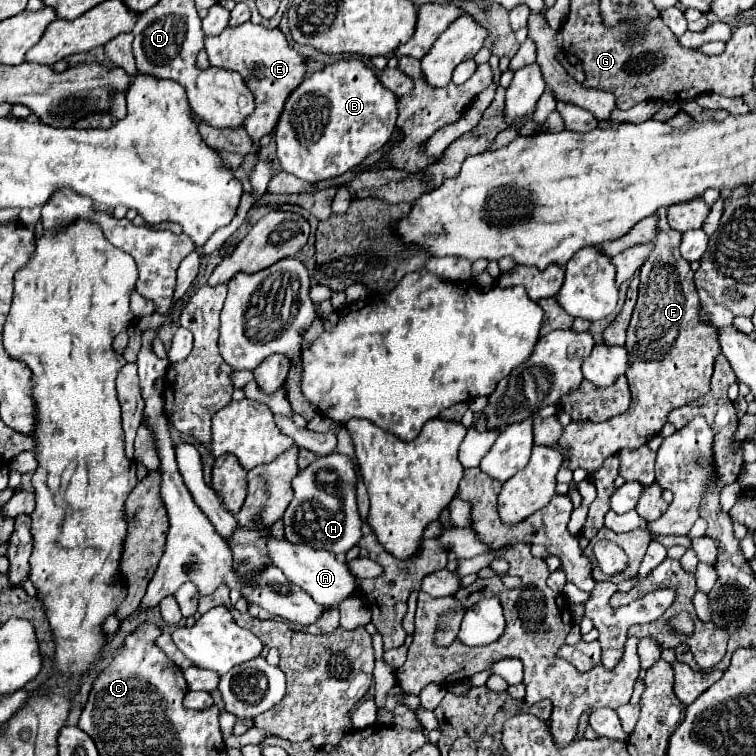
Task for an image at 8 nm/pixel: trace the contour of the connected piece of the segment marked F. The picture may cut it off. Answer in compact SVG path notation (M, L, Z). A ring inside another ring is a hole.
M666 208L658 210L660 222L658 222L658 238L654 240L656 248L648 256L648 260L640 268L640 292L638 292L638 302L628 326L628 336L626 336L626 350L628 358L632 362L632 370L626 374L630 392L632 392L632 404L630 408L606 422L594 424L594 422L570 422L564 428L564 434L560 438L560 448L570 448L572 458L570 458L570 468L584 468L588 476L596 474L600 466L604 464L606 458L612 454L618 454L620 450L636 450L638 446L648 444L656 434L660 434L662 426L666 424L666 414L682 404L694 402L700 396L704 396L710 390L710 378L714 370L716 356L720 356L720 344L718 344L718 330L710 324L704 324L700 320L700 298L698 290L694 286L694 272L690 268L690 262L680 256L680 238L682 232L676 232L668 226L666 222Z

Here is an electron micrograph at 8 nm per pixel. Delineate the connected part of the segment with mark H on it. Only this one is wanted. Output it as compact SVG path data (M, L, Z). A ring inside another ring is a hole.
M338 452L318 458L314 464L304 468L292 480L294 498L284 514L286 538L290 542L304 542L308 546L316 546L318 550L328 550L332 554L346 554L362 538L362 520L356 508L356 482L356 464L350 456ZM322 470L336 474L336 484L318 482L318 472ZM328 486L332 486L332 492L326 492Z

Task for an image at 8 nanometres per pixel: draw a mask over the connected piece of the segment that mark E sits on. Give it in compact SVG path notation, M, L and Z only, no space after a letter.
M252 22L240 24L236 28L226 28L220 36L208 36L204 48L212 66L230 68L238 72L244 78L246 86L252 90L256 110L244 120L244 130L252 138L252 144L258 148L260 138L274 130L288 94L298 88L298 84L304 80L308 58L290 46L280 28L268 30Z

